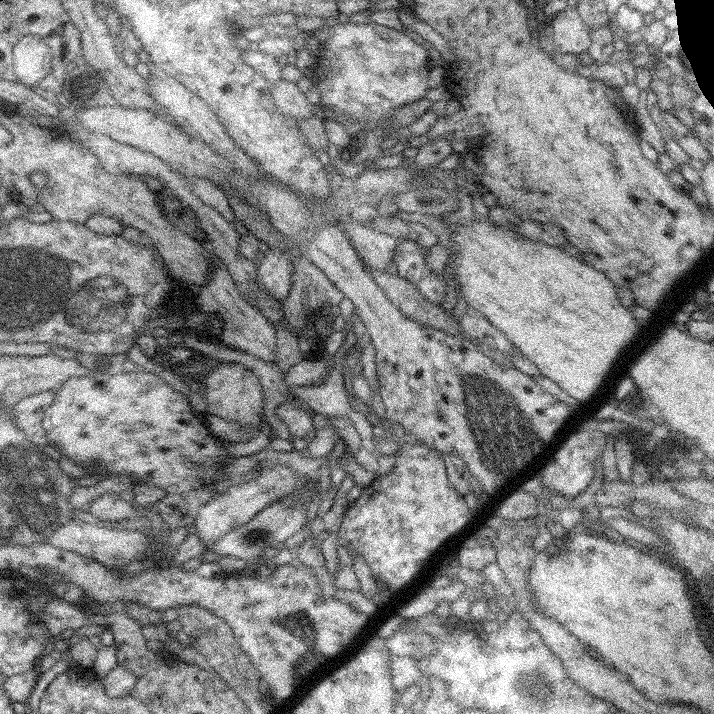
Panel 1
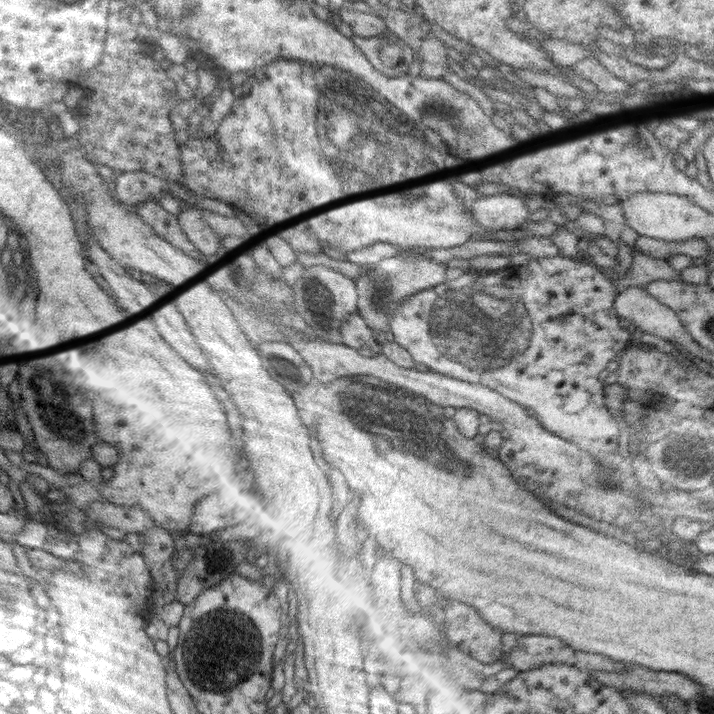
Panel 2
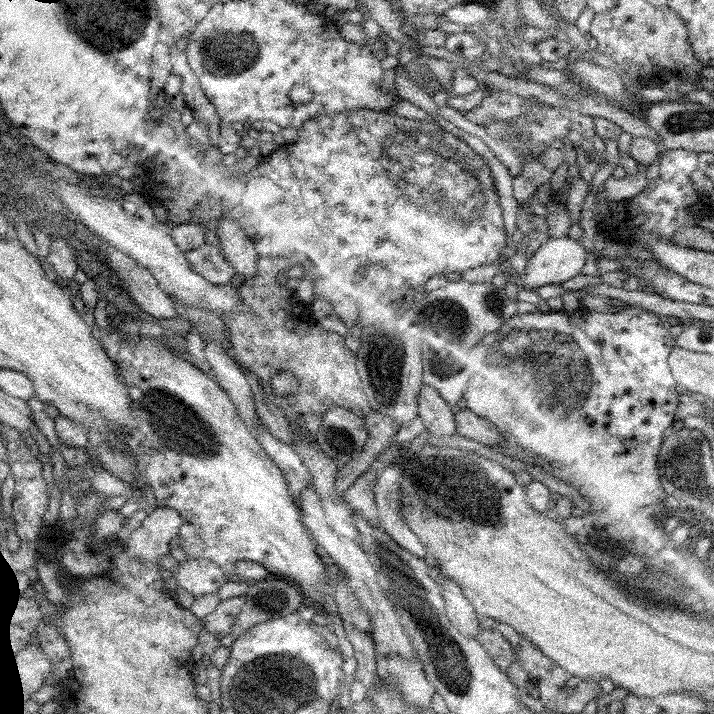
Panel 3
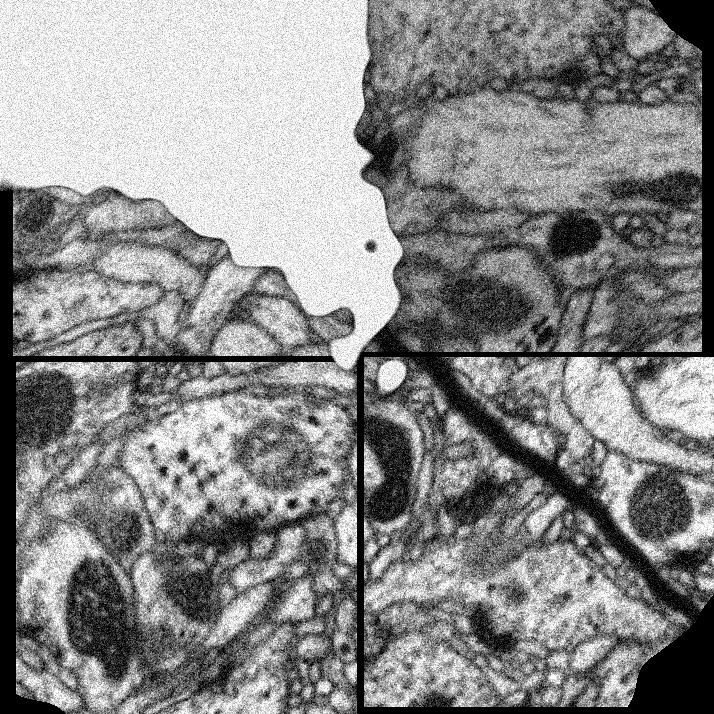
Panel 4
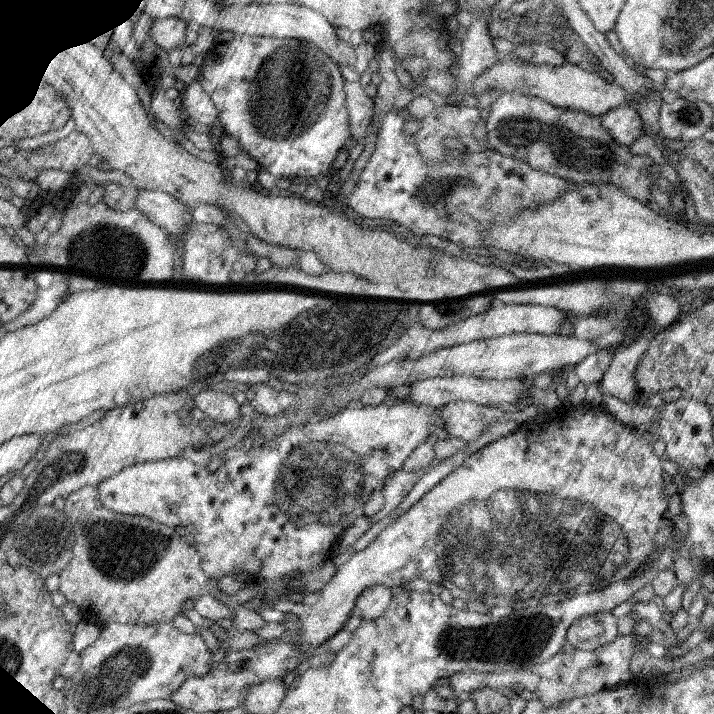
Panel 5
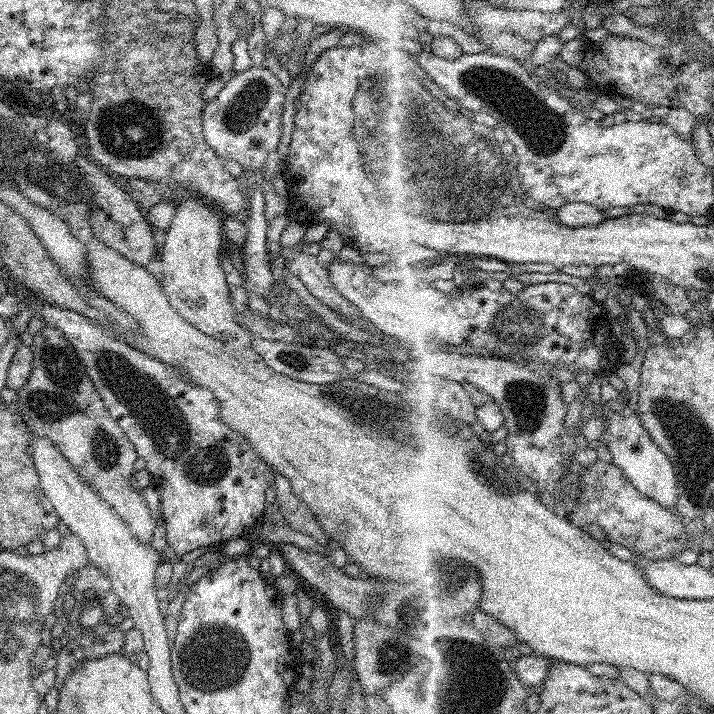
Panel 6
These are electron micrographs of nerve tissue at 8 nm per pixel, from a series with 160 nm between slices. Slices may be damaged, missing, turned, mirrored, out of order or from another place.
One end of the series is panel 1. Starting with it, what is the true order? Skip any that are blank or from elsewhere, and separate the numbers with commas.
1, 4, 3, 2, 5, 6

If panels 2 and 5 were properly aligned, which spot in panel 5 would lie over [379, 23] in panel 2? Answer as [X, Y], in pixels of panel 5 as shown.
[620, 640]

